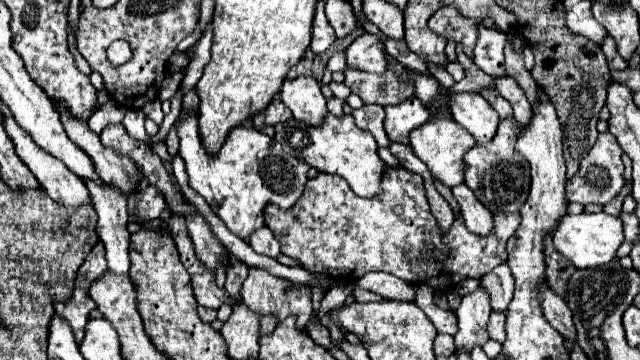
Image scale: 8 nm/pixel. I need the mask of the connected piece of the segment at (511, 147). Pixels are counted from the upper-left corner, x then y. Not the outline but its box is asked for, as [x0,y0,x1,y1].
[465,120,529,212]

